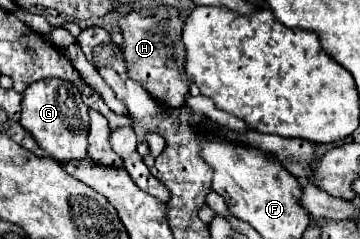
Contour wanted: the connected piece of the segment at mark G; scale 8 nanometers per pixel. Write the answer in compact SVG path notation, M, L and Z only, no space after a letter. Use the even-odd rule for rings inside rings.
M46 78L30 84L22 92L22 114L20 124L36 138L42 150L58 162L72 158L86 158L88 148L88 106L82 102L78 88L66 80Z

